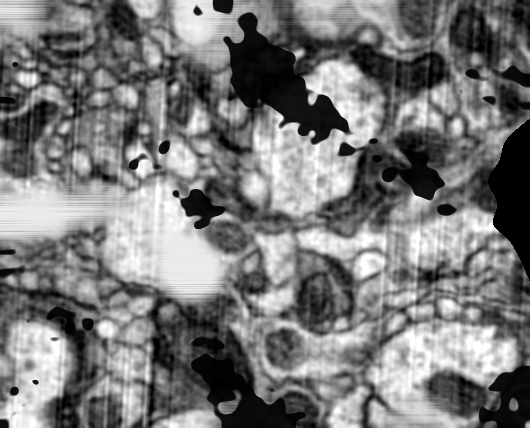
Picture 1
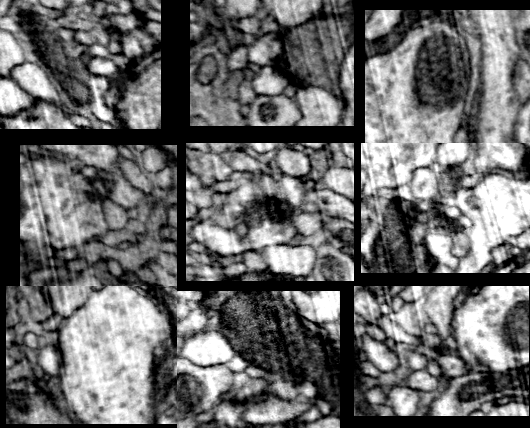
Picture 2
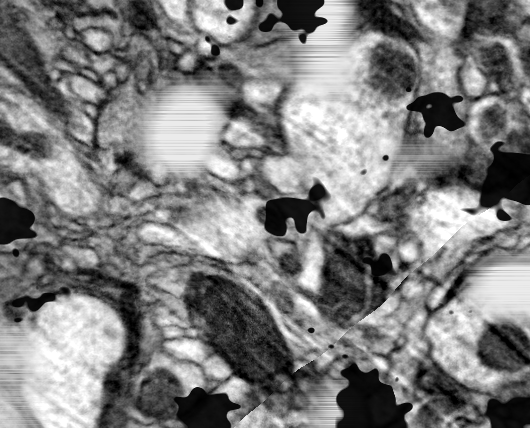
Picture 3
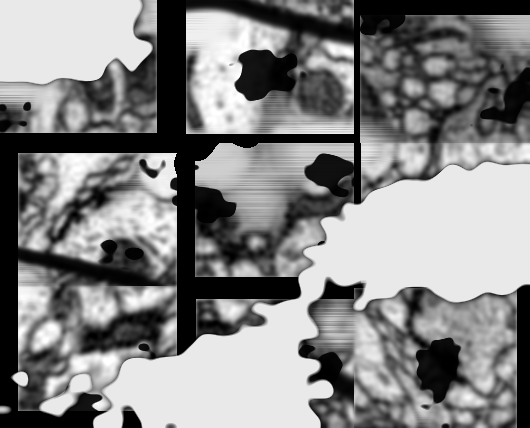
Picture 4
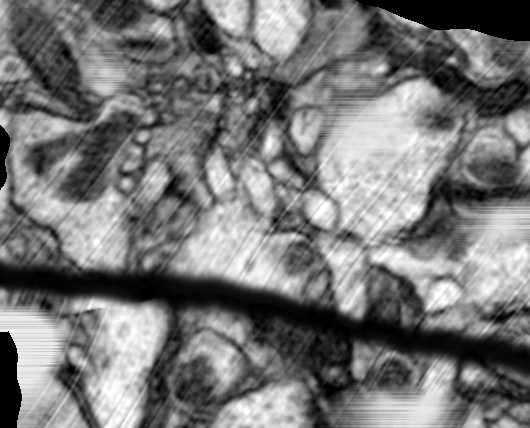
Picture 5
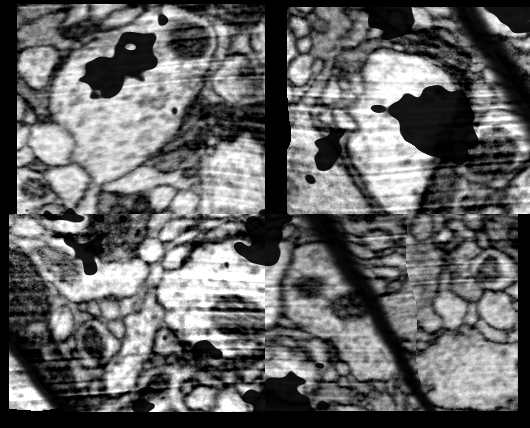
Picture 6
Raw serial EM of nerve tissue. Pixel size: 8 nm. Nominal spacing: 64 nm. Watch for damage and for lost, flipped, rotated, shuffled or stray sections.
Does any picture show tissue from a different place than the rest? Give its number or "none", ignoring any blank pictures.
none

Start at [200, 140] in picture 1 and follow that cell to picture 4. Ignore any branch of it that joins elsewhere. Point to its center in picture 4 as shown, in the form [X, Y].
[413, 151]

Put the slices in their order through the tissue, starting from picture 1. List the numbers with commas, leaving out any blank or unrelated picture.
1, 5, 6, 3, 4, 2

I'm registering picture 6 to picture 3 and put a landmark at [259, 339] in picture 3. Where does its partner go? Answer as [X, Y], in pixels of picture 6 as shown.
[15, 285]

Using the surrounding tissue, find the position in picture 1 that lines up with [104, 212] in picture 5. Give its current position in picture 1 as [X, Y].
[39, 186]

